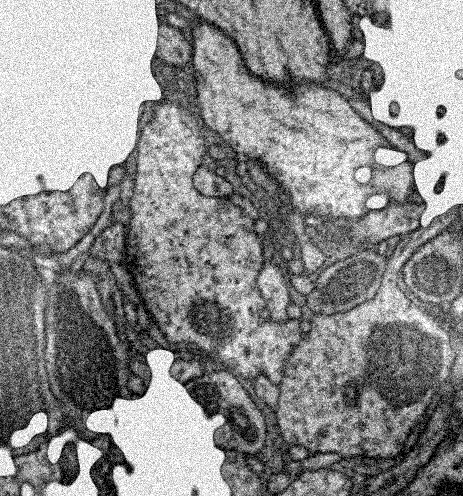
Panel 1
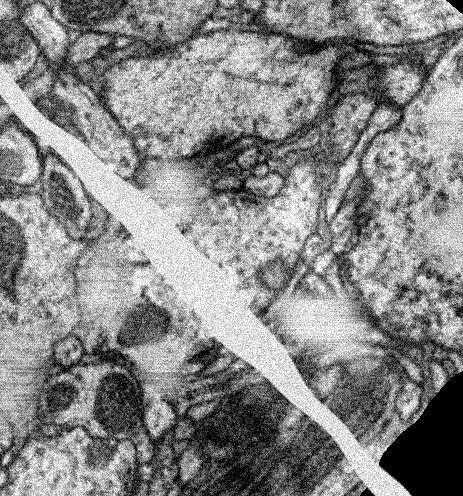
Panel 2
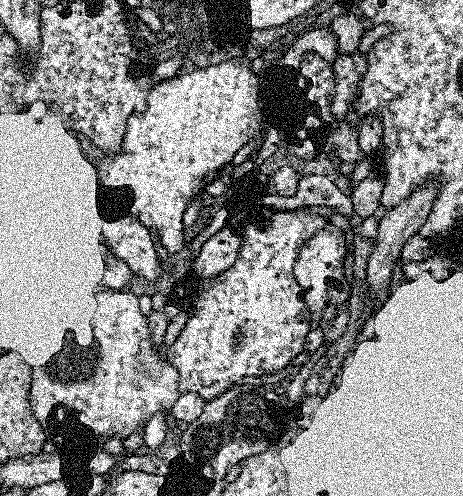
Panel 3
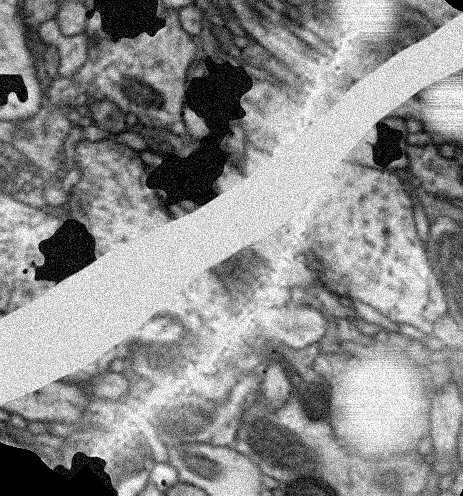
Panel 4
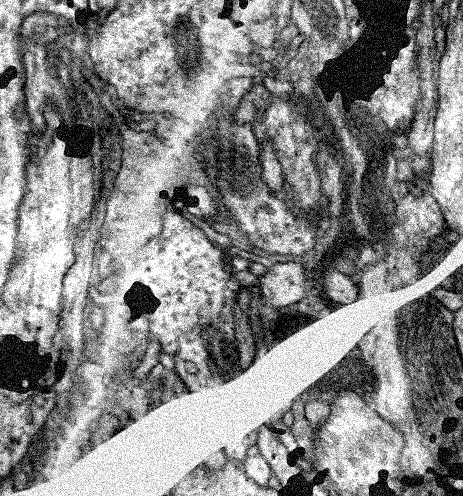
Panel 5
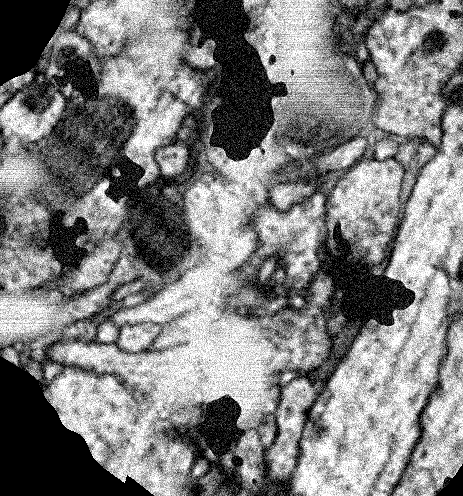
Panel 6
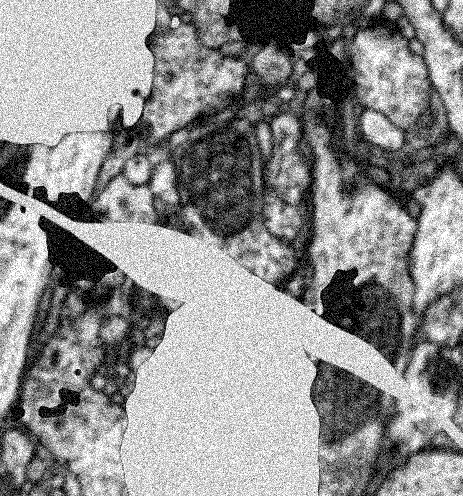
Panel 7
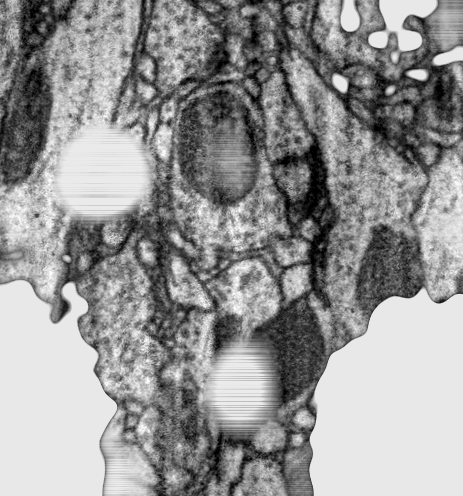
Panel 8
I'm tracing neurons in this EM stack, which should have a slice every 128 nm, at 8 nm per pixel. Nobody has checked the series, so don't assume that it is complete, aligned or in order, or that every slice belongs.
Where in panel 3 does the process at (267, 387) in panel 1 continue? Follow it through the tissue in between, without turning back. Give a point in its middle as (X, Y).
(190, 408)

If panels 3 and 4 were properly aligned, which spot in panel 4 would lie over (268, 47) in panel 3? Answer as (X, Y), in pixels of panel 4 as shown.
(66, 108)

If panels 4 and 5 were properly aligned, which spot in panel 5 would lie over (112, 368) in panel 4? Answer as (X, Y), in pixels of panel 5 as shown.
(404, 145)

